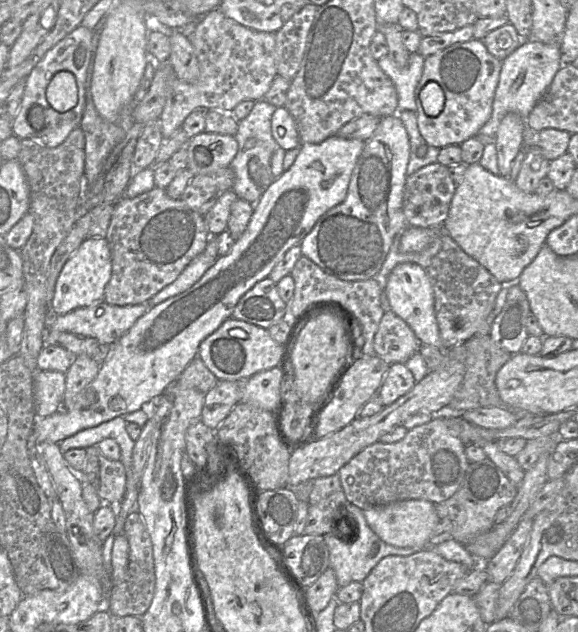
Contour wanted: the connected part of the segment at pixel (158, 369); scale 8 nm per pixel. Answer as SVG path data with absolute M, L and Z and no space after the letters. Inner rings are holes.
M337 135L318 144L301 144L300 152L292 166L276 178L254 204L248 226L244 233L235 239L231 251L225 256L219 256L189 289L160 304L150 306L148 311L111 345L96 378L72 399L71 407L60 408L50 416L36 419L27 440L27 449L38 448L38 445L43 442L59 444L83 429L95 427L141 408L147 408L152 401L157 400L186 366L197 357L200 343L232 316L241 297L257 282L269 276L285 253L303 240L323 214L344 201L352 171L364 144L362 140L344 139Z

